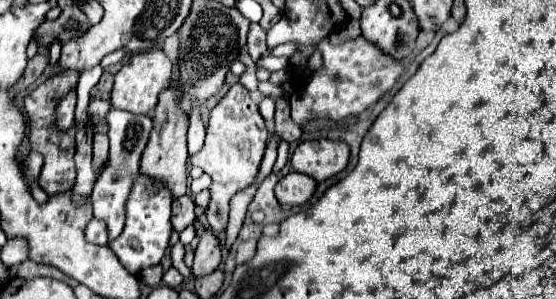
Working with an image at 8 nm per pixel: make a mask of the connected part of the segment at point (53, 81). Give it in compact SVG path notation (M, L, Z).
M62 72L60 76L52 76L46 82L42 82L36 90L32 90L24 98L24 112L28 118L28 142L34 152L40 152L44 156L44 168L40 174L40 188L46 194L58 194L66 192L74 186L76 180L76 168L74 168L74 150L76 150L76 126L70 128L68 132L58 132L54 126L54 104L56 104L56 94L62 96L62 92L68 92L70 88L76 86L76 72Z

